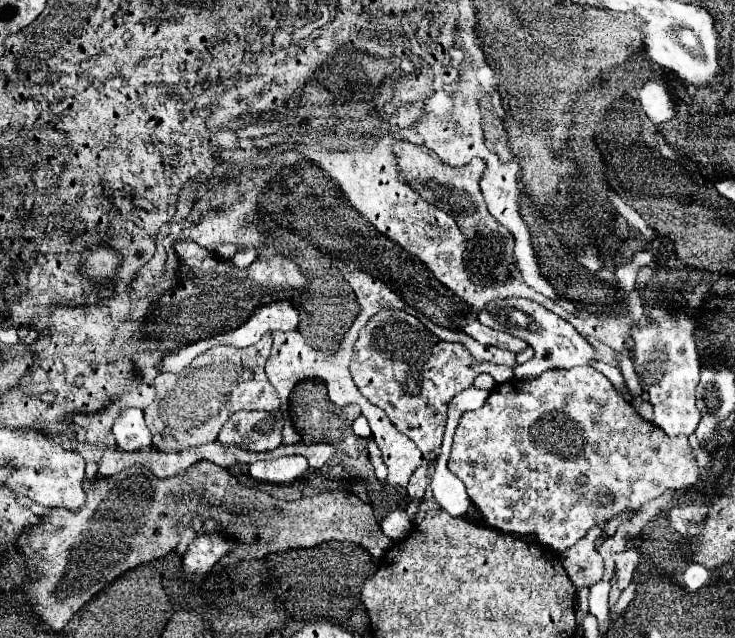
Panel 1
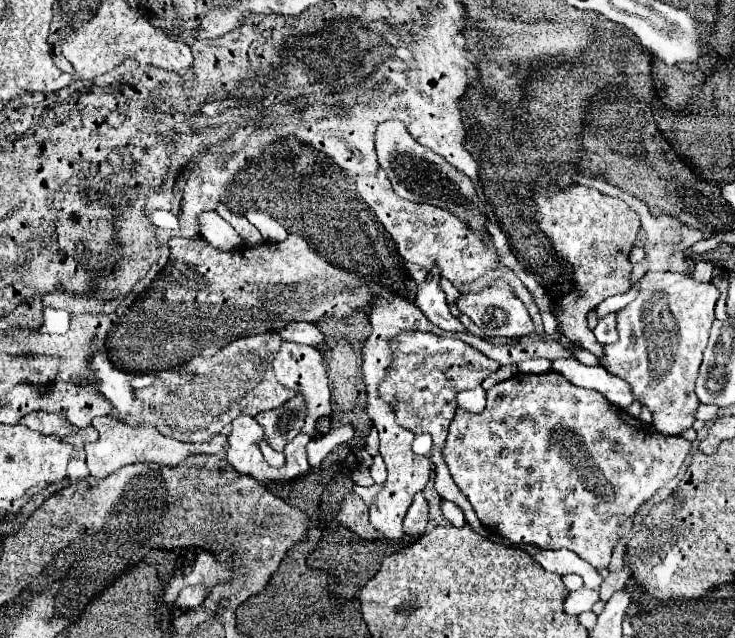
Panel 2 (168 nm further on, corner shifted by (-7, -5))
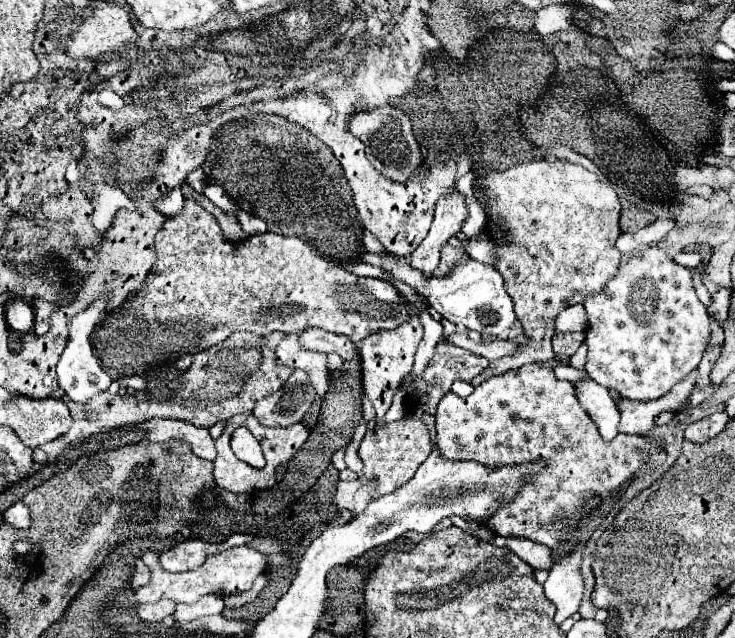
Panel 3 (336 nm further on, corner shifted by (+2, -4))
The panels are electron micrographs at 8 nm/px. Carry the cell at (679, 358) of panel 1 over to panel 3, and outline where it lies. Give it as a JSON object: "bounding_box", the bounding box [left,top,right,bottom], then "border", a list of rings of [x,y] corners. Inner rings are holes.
{"bounding_box":[584,247,710,401],"border":[[[650,247],[648,251],[630,257],[630,261],[622,265],[618,275],[608,283],[606,291],[588,297],[584,307],[588,311],[588,357],[584,369],[598,385],[614,389],[620,397],[630,401],[652,401],[666,395],[678,381],[698,367],[710,337],[708,311],[696,295],[692,273],[674,263],[660,247]]]}

